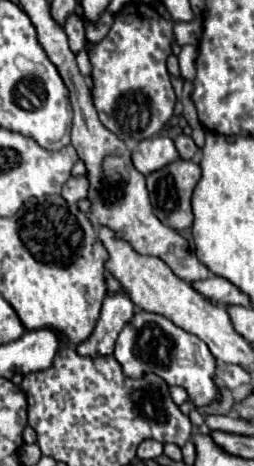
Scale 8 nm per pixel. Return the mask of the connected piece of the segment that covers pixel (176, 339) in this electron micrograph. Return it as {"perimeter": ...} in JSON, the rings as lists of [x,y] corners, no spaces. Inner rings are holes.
{"perimeter":[[[139,310],[131,322],[119,332],[113,353],[124,374],[141,378],[141,374],[157,374],[169,386],[181,386],[187,390],[189,400],[195,406],[207,406],[221,398],[215,384],[215,358],[211,350],[193,334],[175,326],[169,318],[153,312]]]}

